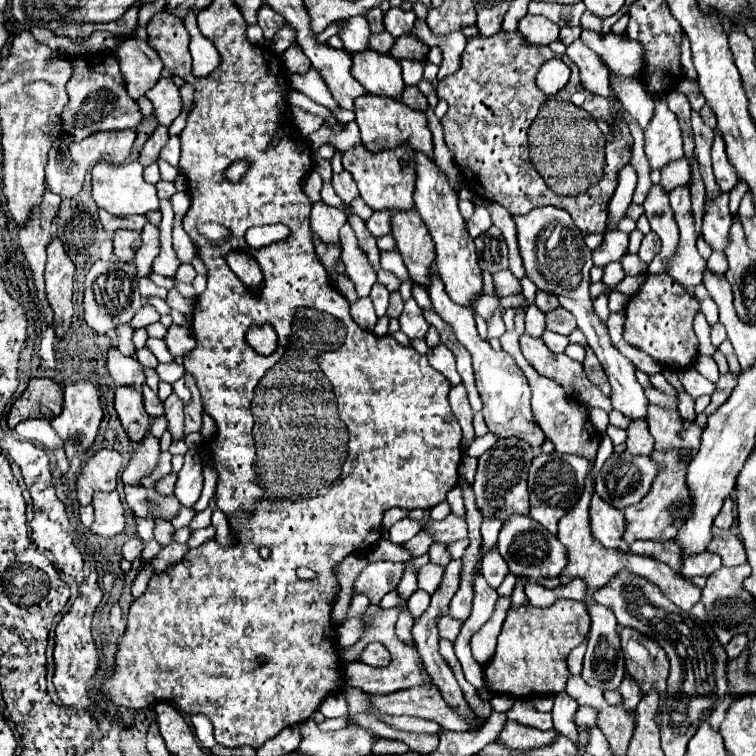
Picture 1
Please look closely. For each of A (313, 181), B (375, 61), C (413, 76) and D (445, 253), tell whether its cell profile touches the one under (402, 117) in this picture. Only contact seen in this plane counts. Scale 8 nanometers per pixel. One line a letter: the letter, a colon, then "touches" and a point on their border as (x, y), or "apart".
A: apart
B: touches (383, 96)
C: apart
D: touches (425, 155)

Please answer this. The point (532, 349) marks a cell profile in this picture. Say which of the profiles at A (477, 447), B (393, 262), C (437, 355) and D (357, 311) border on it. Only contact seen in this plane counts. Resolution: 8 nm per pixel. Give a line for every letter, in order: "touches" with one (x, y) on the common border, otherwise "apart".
A: apart
B: apart
C: apart
D: apart

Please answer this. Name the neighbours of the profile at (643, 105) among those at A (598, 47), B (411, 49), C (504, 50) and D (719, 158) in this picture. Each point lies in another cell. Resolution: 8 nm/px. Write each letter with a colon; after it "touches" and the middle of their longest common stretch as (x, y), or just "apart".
A: touches (623, 75)
B: apart
C: touches (621, 105)
D: apart

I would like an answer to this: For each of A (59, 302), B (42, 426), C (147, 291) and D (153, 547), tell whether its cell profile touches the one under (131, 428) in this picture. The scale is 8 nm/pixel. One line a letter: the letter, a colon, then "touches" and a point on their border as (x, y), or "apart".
A: apart
B: apart
C: apart
D: apart

